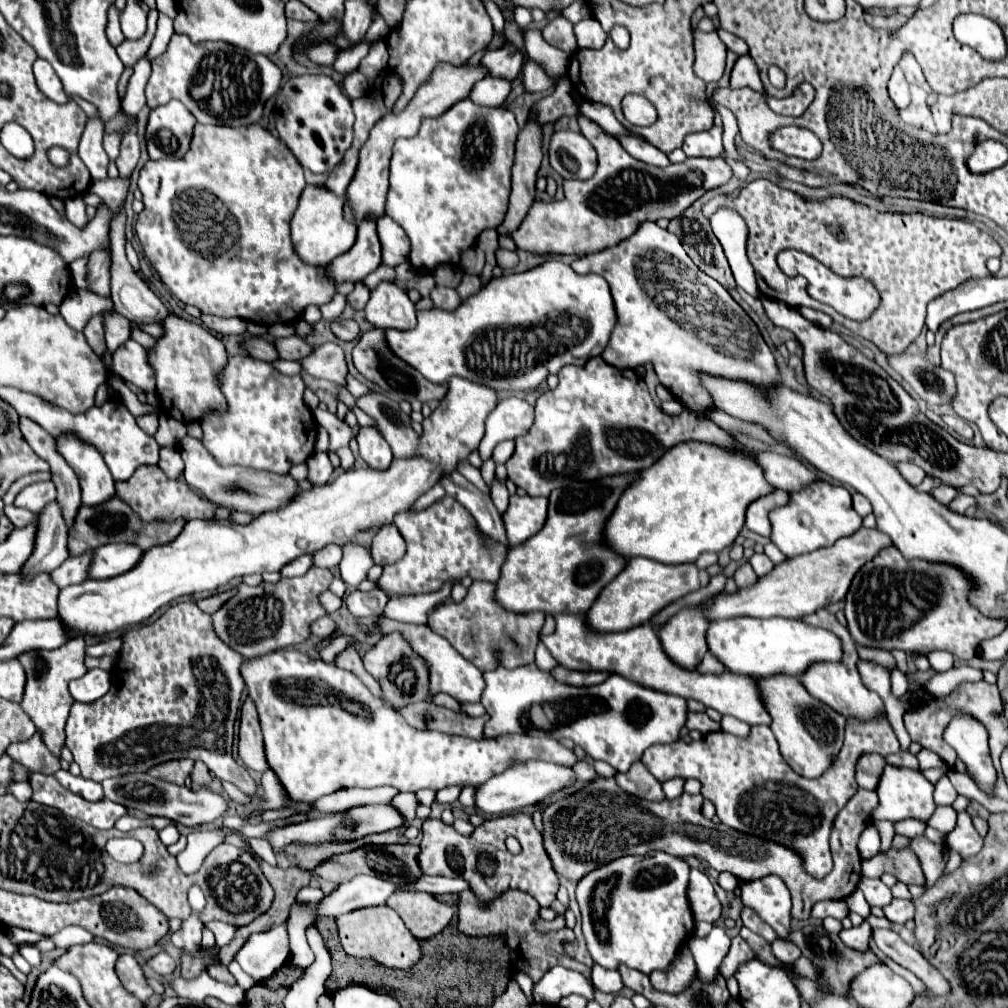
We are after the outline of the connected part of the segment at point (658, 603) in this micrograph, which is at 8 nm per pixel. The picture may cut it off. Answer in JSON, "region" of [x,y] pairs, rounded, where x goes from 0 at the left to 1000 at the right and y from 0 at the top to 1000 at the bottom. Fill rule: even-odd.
{"region":[[[626,554],[620,565],[610,571],[582,605],[582,617],[594,627],[618,627],[644,617],[656,603],[694,584],[693,563],[689,560],[654,560],[642,554]]]}

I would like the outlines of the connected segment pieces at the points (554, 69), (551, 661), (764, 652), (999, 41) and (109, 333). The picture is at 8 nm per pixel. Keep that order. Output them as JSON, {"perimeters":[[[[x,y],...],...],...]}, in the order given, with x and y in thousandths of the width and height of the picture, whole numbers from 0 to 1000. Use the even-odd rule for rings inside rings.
{"perimeters":[[[[535,30],[521,32],[519,40],[521,40],[521,52],[523,52],[525,60],[529,60],[547,79],[551,79],[553,75],[563,71],[564,54],[543,44],[539,40],[539,36],[535,36]]],[[[535,639],[535,641],[533,641],[531,659],[533,659],[535,663],[539,663],[539,665],[547,665],[547,663],[553,663],[553,655],[551,655],[551,653],[545,649],[545,645],[543,645],[539,639]]],[[[713,613],[703,619],[701,625],[703,645],[725,665],[737,671],[765,671],[773,667],[781,667],[785,671],[795,671],[805,657],[818,657],[818,649],[836,649],[832,633],[816,623],[805,623],[795,615],[787,613]]],[[[953,14],[946,20],[945,26],[949,27],[946,29],[946,35],[952,43],[963,46],[965,50],[971,50],[975,58],[993,60],[999,54],[995,30],[987,22],[981,22],[981,24],[983,24],[981,32],[963,32],[965,36],[960,36],[960,26],[956,25],[956,14]],[[958,28],[957,35],[955,35],[955,29]],[[969,46],[973,46],[973,48],[969,48]]],[[[116,310],[102,313],[104,313],[104,343],[108,349],[114,349],[130,333],[130,323]]]]}

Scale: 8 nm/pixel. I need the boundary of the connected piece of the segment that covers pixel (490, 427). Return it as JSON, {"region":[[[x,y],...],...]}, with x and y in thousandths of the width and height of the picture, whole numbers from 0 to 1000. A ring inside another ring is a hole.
{"region":[[[507,393],[499,395],[493,405],[483,413],[483,431],[477,437],[477,456],[483,458],[491,440],[499,437],[507,437],[511,433],[519,433],[527,425],[527,401],[523,401],[519,395]]]}

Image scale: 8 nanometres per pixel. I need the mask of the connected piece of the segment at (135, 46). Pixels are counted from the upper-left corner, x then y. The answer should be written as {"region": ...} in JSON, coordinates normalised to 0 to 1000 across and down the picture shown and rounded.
{"region":[[[150,9],[146,16],[146,32],[138,40],[122,40],[122,44],[116,46],[116,54],[124,65],[132,65],[140,56],[146,54],[155,32],[156,16],[158,16],[156,9]]]}

